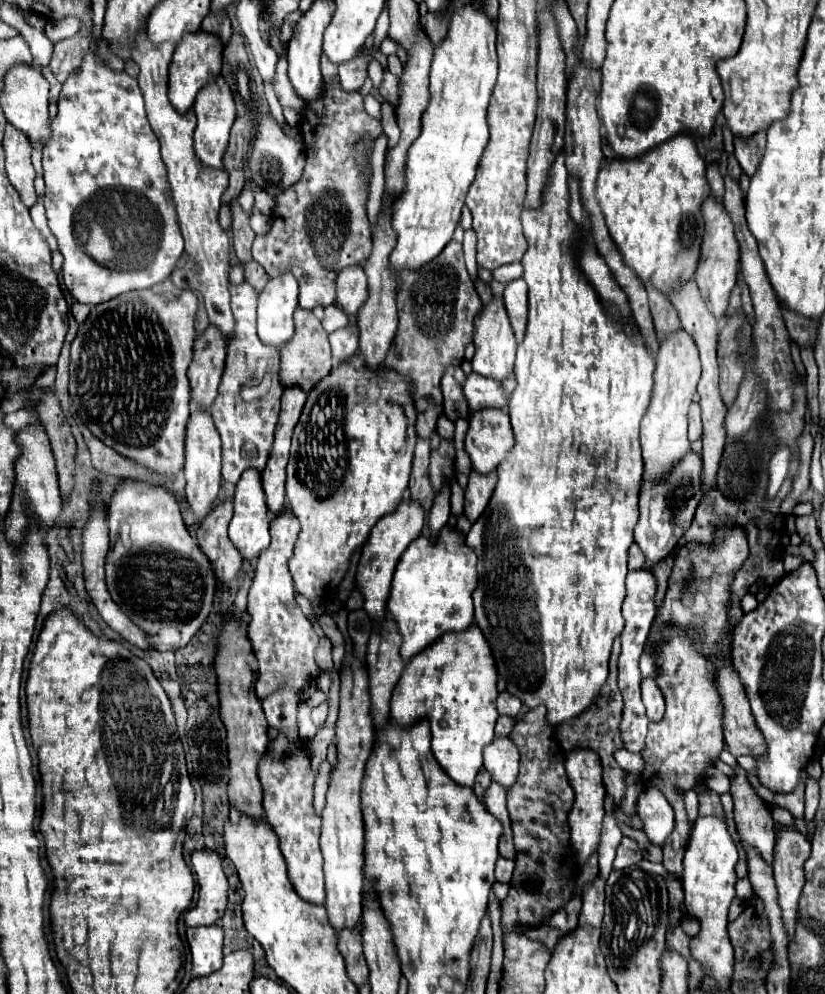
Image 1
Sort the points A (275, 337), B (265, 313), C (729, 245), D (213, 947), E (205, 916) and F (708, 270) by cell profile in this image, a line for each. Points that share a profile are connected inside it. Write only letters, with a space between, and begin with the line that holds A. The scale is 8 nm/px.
A B
C F
D
E

